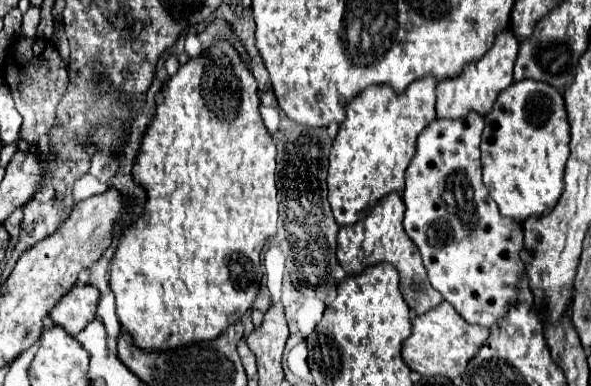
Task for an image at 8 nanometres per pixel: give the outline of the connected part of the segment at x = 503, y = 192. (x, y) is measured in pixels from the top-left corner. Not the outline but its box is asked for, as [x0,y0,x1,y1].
[481,79,569,221]

